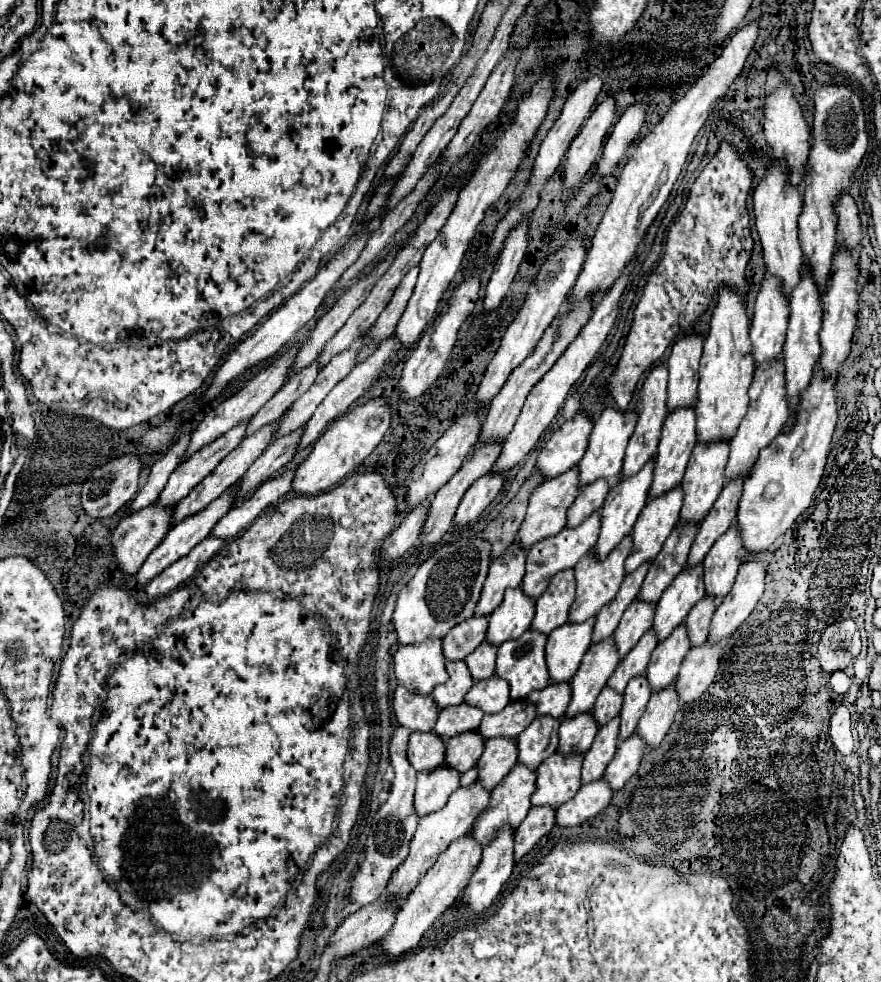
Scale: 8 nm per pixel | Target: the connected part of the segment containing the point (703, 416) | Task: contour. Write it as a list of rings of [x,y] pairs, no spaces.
[[[722,287],[718,291],[718,303],[712,313],[710,331],[704,341],[704,355],[700,361],[700,385],[696,399],[696,429],[700,443],[712,443],[734,437],[736,427],[748,411],[748,387],[756,369],[748,333],[750,317],[746,313],[744,297],[732,291],[730,287]]]

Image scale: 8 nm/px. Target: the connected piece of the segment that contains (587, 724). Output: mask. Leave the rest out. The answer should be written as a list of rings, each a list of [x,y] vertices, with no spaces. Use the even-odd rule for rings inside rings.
[[[580,713],[564,717],[560,725],[560,747],[558,753],[586,753],[598,733],[598,723],[592,713]]]

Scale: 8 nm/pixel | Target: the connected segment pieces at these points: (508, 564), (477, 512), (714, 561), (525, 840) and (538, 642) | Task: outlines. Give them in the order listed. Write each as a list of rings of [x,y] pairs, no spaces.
[[[516,543],[508,545],[508,549],[492,561],[484,583],[484,591],[476,605],[476,615],[490,615],[504,599],[504,591],[508,587],[518,587],[522,583],[524,561],[526,551]]]
[[[486,473],[484,477],[476,479],[470,489],[466,491],[462,503],[458,505],[458,511],[456,511],[456,517],[454,521],[458,525],[468,525],[468,523],[474,523],[478,521],[478,517],[482,515],[482,511],[494,501],[494,497],[500,493],[502,489],[502,483],[504,483],[504,473]]]
[[[732,525],[704,557],[704,583],[708,595],[712,595],[714,599],[722,599],[724,595],[728,595],[736,581],[744,553],[746,551],[740,529]]]
[[[550,805],[532,807],[528,811],[526,819],[516,829],[516,845],[514,845],[516,861],[520,861],[540,841],[540,837],[544,837],[556,825],[554,817],[556,817],[556,809]]]
[[[528,629],[518,639],[510,639],[508,643],[502,643],[498,647],[496,675],[500,675],[502,679],[506,679],[510,683],[512,701],[526,699],[528,693],[532,693],[534,689],[542,689],[550,683],[550,675],[548,675],[548,667],[546,667],[546,655],[544,655],[546,641],[548,641],[546,633]]]

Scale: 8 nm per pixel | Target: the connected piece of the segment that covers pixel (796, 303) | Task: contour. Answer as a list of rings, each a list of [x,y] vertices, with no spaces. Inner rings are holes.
[[[804,263],[800,267],[800,283],[796,285],[796,289],[792,289],[790,293],[790,325],[788,325],[788,335],[786,335],[786,343],[784,343],[784,365],[786,365],[786,389],[788,389],[788,401],[792,411],[796,411],[798,407],[798,397],[800,391],[804,387],[808,387],[812,373],[814,373],[814,365],[822,353],[820,341],[818,341],[818,333],[822,327],[822,303],[820,303],[820,291],[818,285],[812,277],[812,271],[808,271],[808,263]]]

